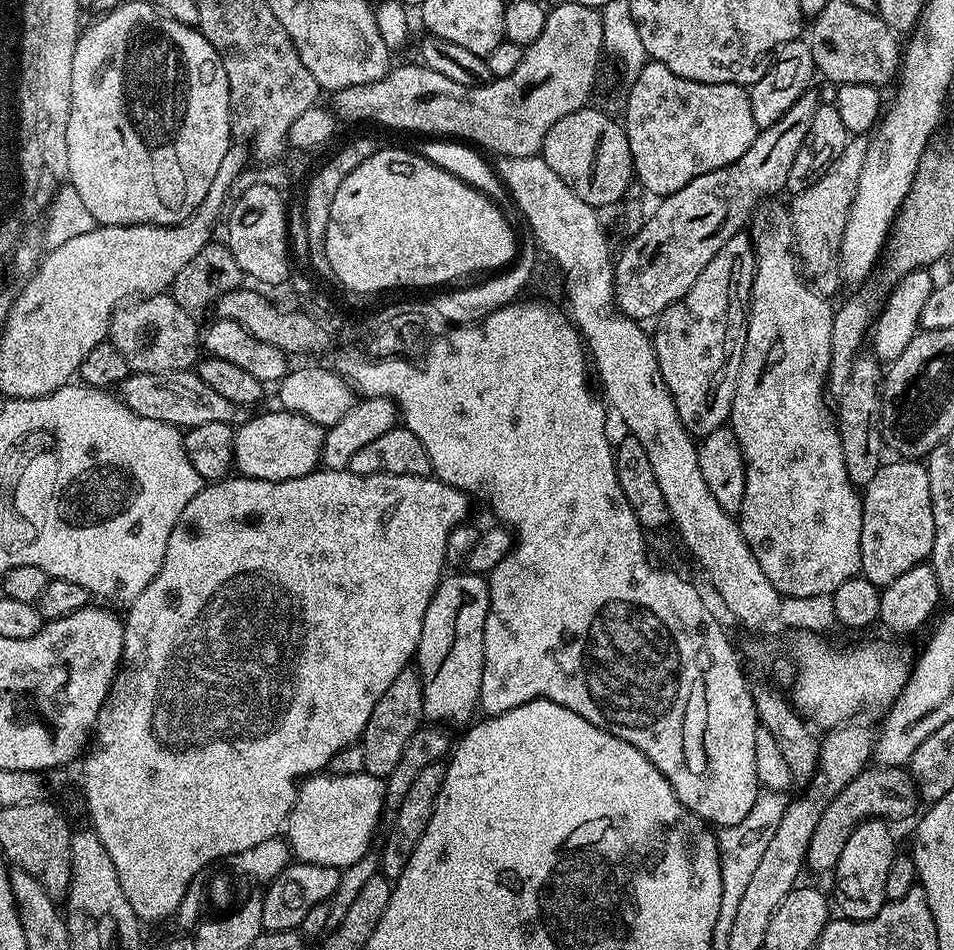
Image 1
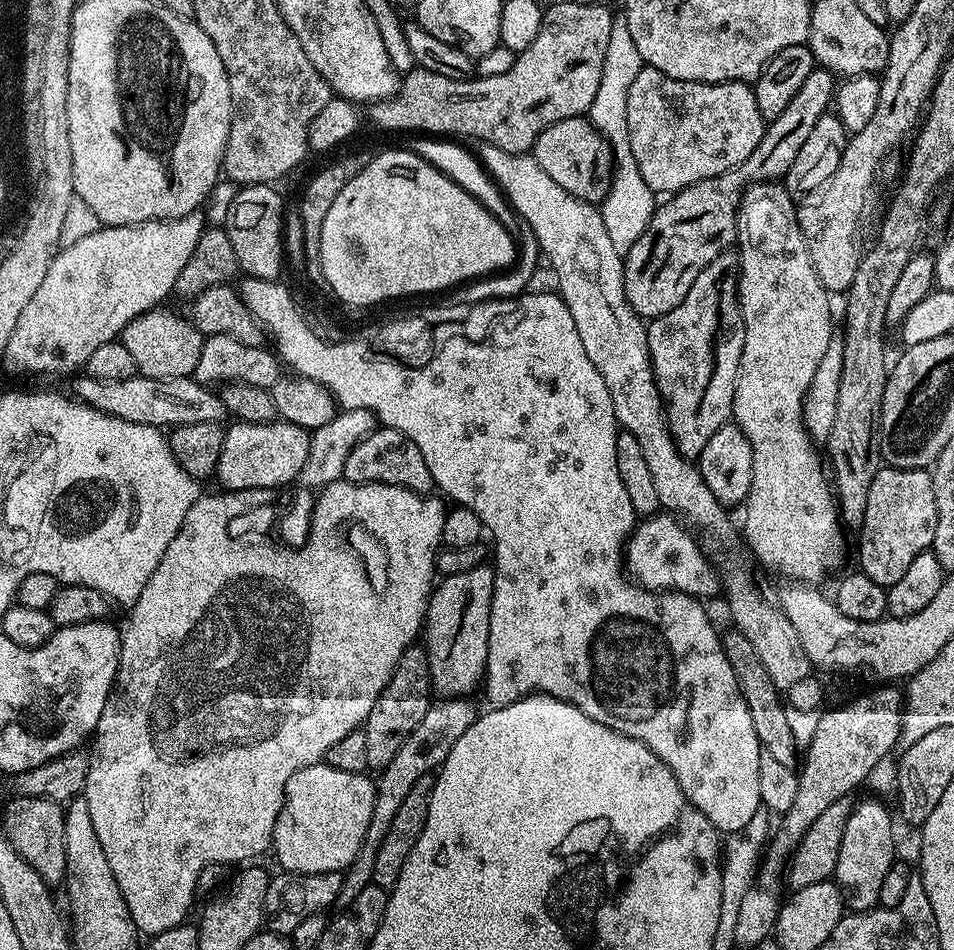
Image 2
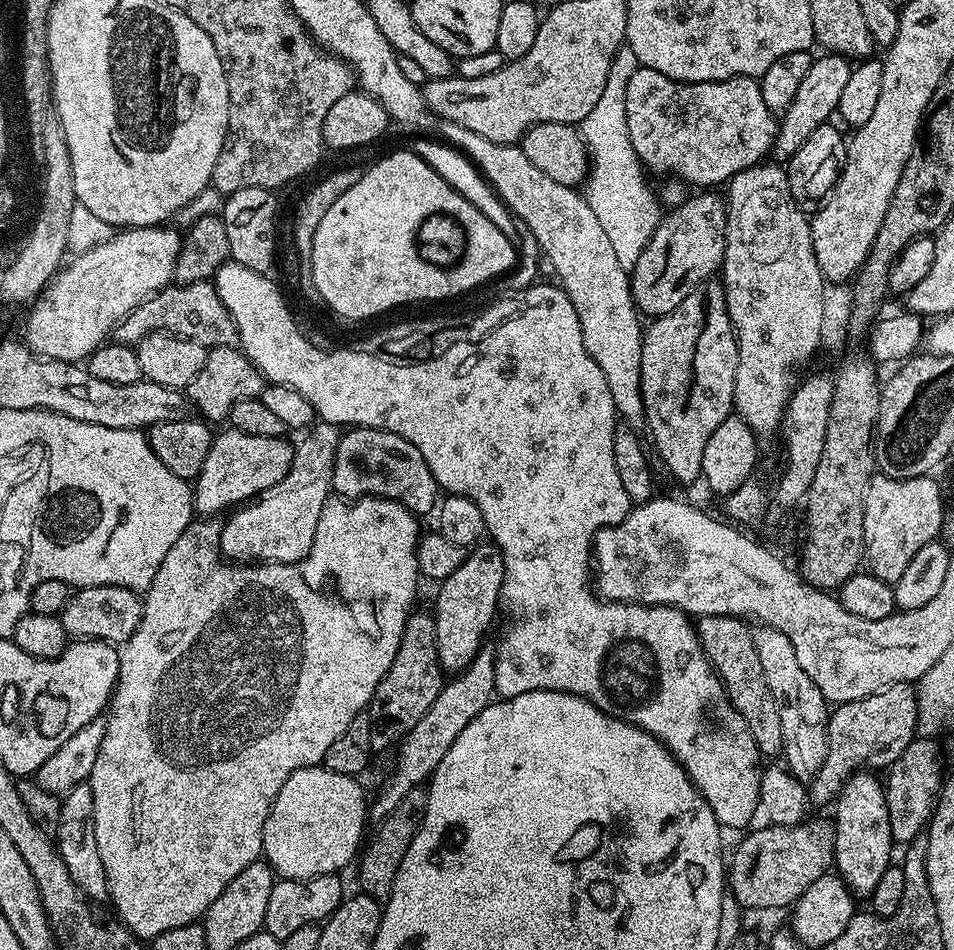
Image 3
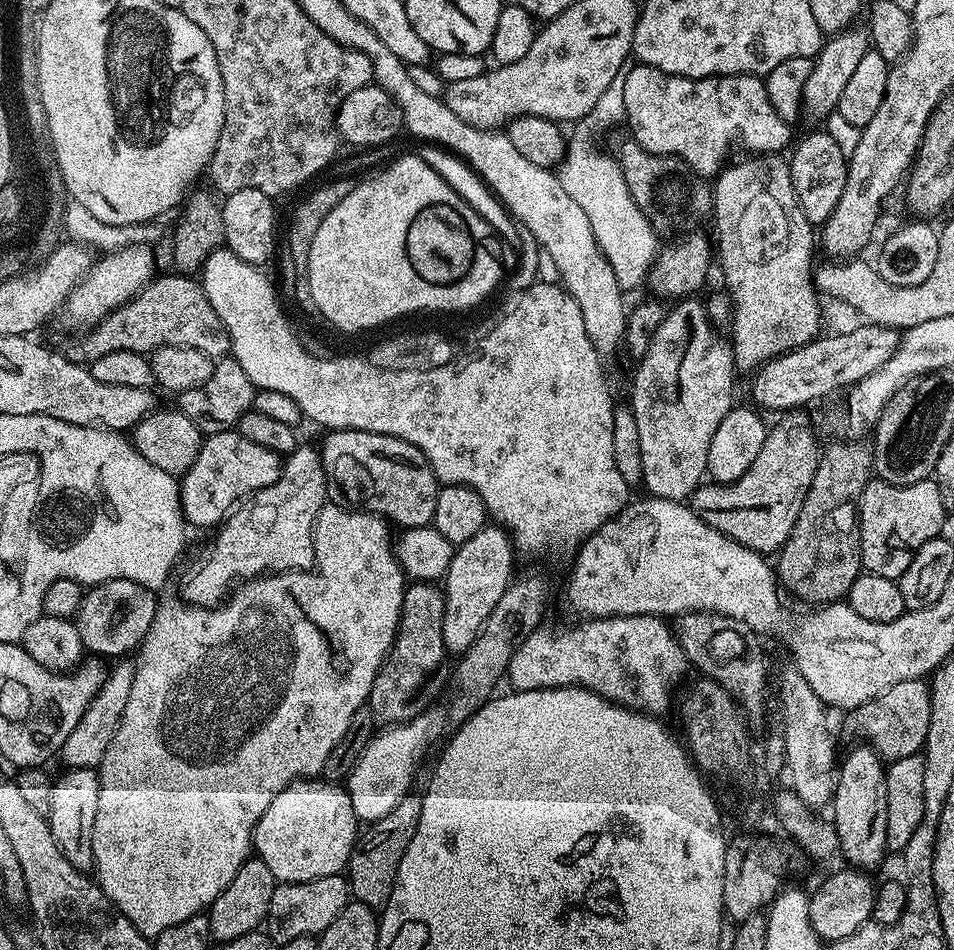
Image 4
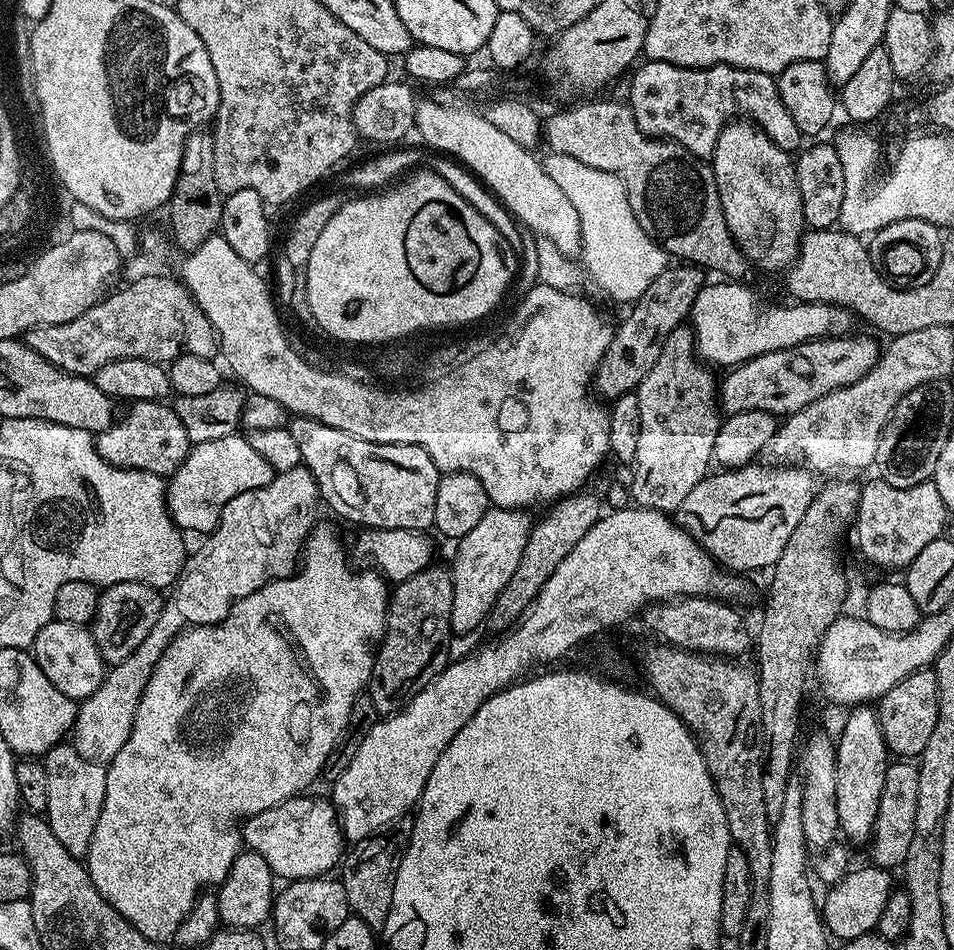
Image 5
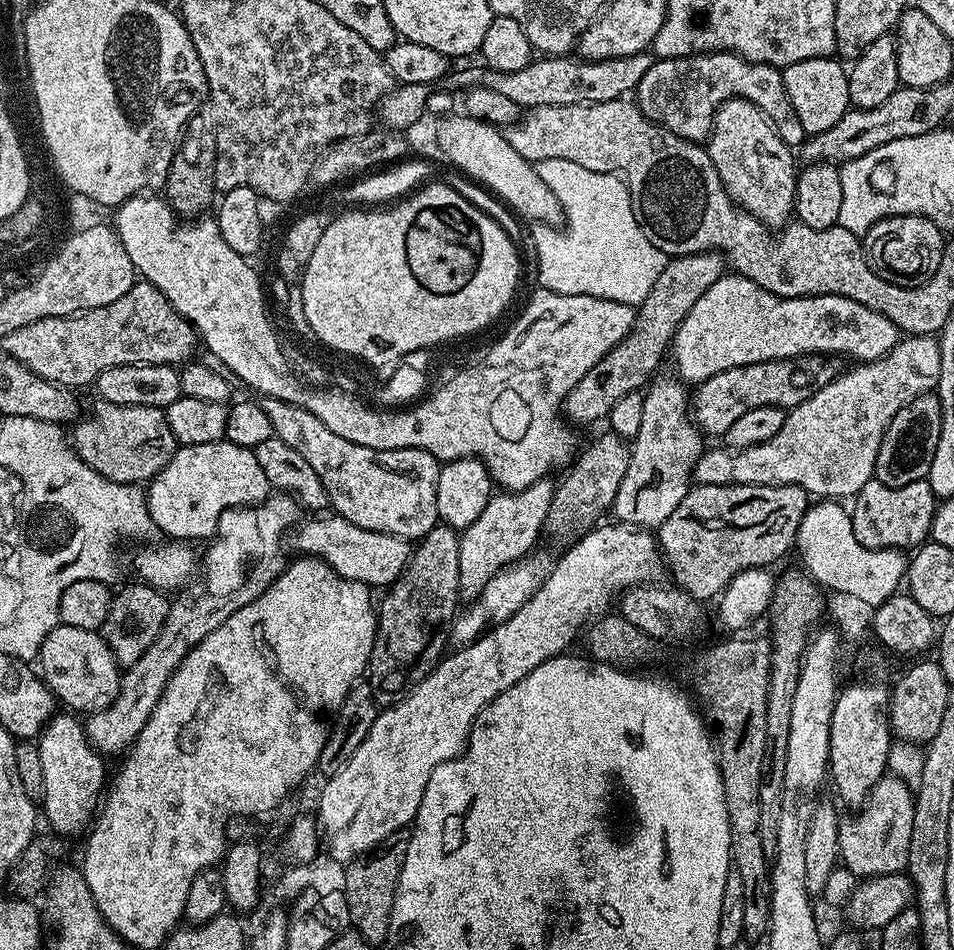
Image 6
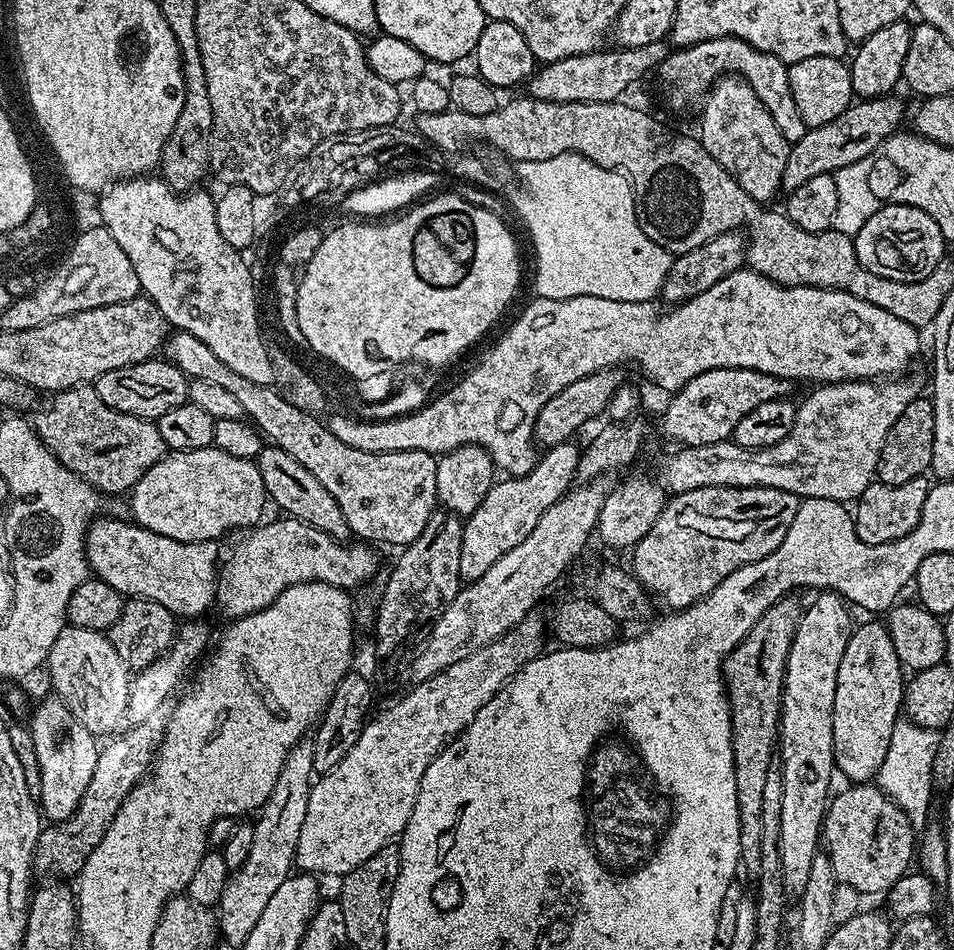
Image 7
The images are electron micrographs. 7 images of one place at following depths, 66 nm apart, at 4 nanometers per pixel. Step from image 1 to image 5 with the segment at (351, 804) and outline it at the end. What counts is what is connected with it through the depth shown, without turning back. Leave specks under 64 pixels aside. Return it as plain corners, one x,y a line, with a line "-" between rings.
312,794
291,796
270,810
262,810
262,814
248,817
242,824
242,840
247,851
262,854
273,877
284,882
323,877
341,863
346,852
335,804
331,799
308,795

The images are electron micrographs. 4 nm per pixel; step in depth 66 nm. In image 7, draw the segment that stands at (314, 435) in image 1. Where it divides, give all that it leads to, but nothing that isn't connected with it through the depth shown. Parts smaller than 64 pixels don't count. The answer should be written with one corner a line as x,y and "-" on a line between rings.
215,446
165,455
138,478
130,499
135,523
178,542
220,540
231,528
251,529
261,523
266,505
262,474
258,474
255,460
234,458

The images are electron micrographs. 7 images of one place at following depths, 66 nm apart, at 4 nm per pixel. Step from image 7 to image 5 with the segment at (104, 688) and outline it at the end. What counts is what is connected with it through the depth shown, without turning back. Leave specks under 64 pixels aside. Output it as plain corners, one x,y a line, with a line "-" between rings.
53,618
42,630
38,630
38,638
34,638
30,654
36,659
37,666
74,701
85,700
87,696
94,694
104,681
106,661
94,642
91,631
83,624
74,622
62,622

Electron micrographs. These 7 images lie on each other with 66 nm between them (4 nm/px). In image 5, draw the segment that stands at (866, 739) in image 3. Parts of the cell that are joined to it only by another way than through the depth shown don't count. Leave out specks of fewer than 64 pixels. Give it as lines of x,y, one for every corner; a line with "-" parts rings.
923,668
907,676
894,690
880,697
878,715
888,751
896,758
918,758
930,742
930,733
938,722
938,678
932,668

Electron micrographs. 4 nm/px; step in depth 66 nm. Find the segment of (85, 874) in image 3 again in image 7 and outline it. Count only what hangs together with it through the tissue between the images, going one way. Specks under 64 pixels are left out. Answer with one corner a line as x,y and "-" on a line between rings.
48,694
33,710
30,727
34,751
38,754
38,766
42,770
38,807
45,821
68,820
70,814
78,810
78,802
82,802
82,794
86,794
86,786
90,786
90,778
94,775
94,762
98,762
101,749
101,745
96,744
97,733
86,730
86,726
82,726
82,722
70,714
70,706
66,706
66,702
55,694

